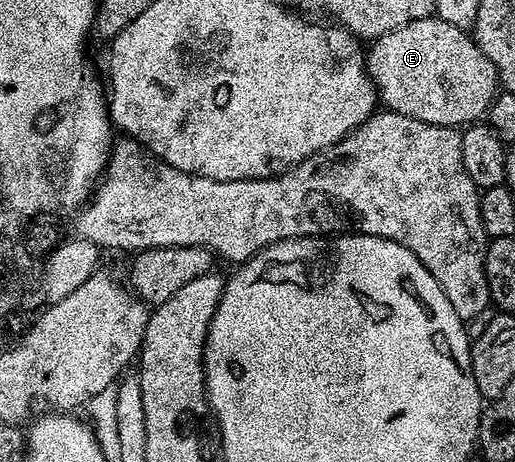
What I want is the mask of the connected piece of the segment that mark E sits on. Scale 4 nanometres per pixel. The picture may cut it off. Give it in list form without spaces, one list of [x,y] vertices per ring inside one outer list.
[[[435,17],[415,19],[371,40],[366,51],[366,66],[372,84],[376,86],[376,98],[387,110],[414,117],[414,121],[426,121],[439,127],[460,129],[483,120],[488,114],[492,100],[498,94],[496,67],[490,61],[490,57],[482,53],[475,38],[468,31],[460,31],[454,25]]]

